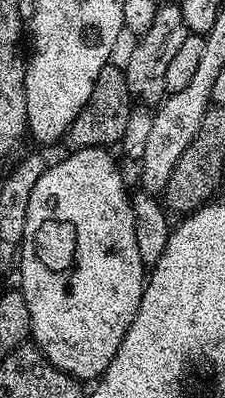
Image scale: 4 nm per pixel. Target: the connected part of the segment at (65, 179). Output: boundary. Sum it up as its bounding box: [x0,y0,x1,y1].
[18,148,148,382]

